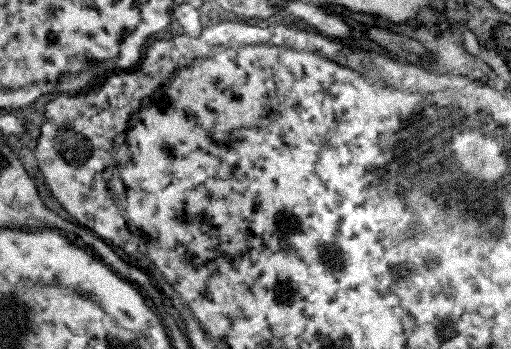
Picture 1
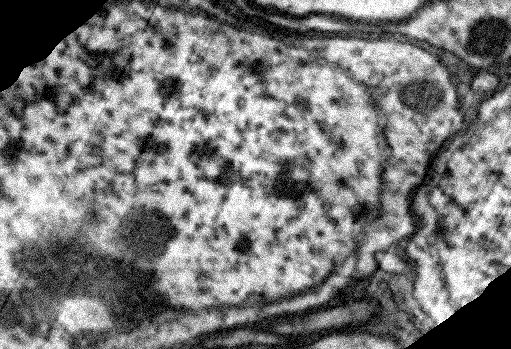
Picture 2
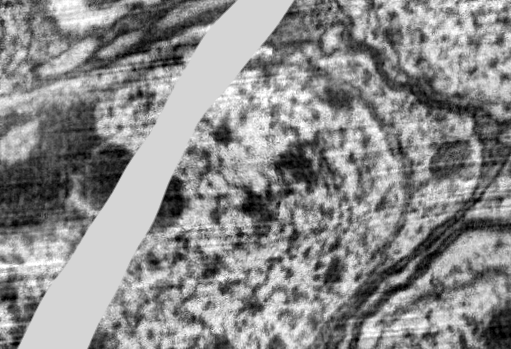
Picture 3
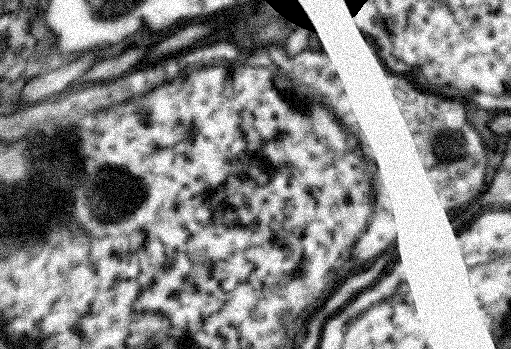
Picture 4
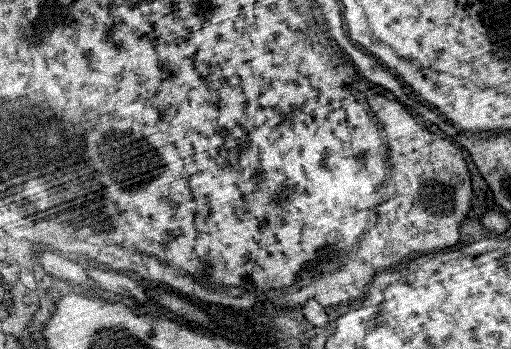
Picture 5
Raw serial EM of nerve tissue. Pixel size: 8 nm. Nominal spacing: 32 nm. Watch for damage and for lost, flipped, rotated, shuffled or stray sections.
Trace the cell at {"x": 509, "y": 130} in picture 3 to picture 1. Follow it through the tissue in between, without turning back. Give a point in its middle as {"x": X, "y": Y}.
{"x": 9, "y": 124}

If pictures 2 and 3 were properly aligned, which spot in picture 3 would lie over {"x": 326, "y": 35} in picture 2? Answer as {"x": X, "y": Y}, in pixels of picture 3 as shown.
{"x": 404, "y": 261}

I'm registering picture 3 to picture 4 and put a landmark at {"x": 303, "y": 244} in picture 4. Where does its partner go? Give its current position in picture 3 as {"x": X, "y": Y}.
{"x": 336, "y": 253}

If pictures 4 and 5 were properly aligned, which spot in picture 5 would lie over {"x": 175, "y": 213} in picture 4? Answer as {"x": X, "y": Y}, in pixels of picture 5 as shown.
{"x": 190, "y": 142}

